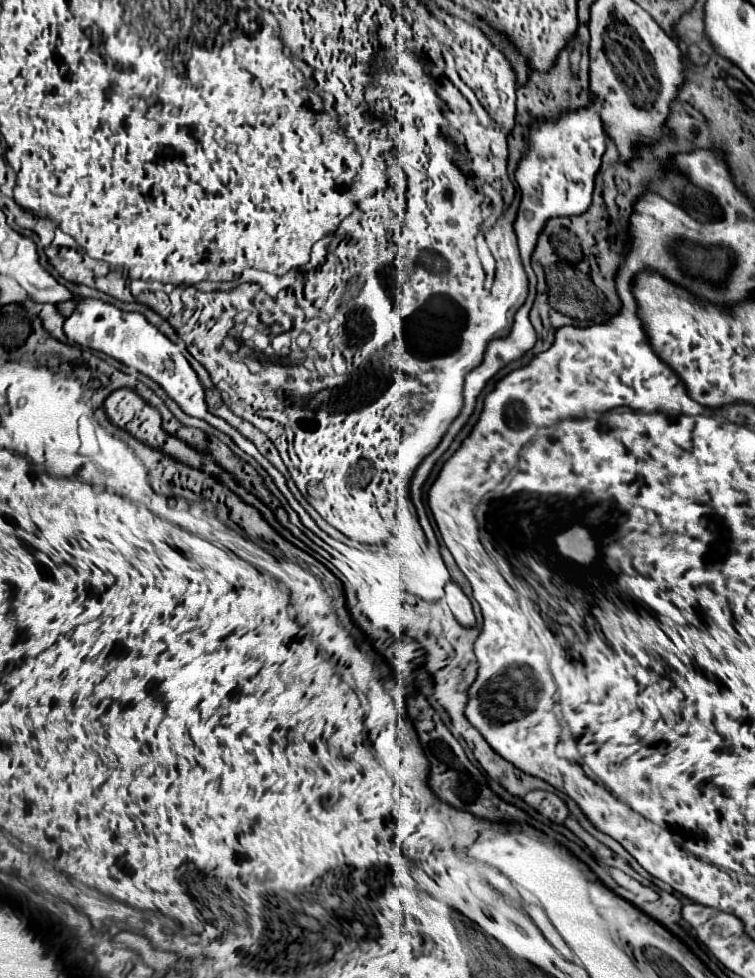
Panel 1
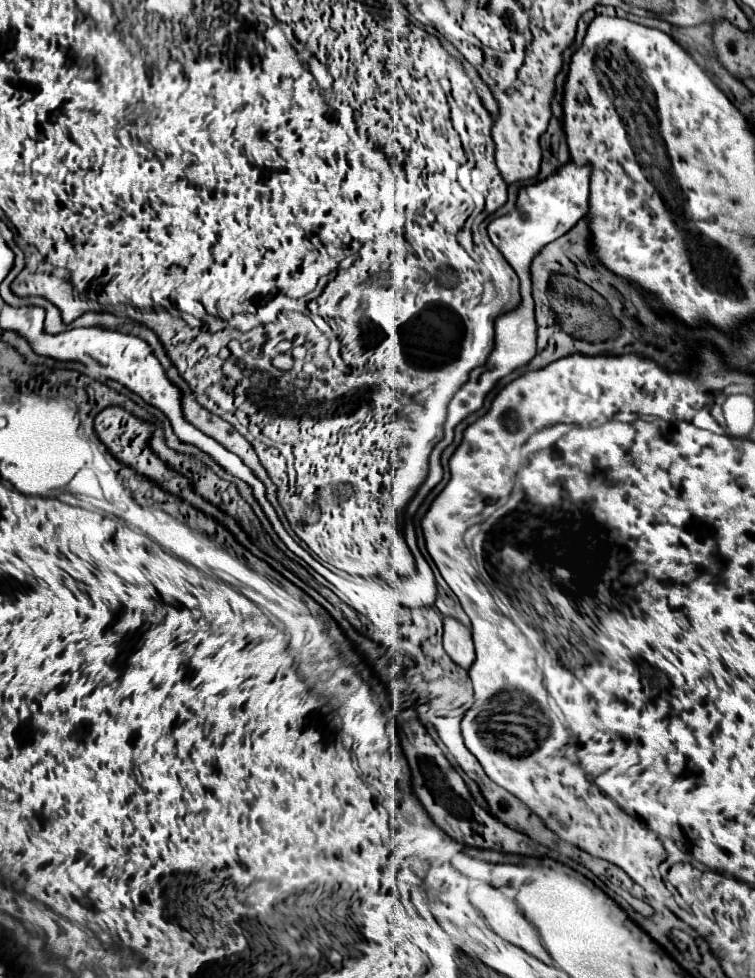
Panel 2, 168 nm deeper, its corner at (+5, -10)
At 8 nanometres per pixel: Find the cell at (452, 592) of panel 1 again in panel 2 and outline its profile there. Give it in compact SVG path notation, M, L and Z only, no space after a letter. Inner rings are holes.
M451 616L443 618L443 626L445 626L445 634L443 634L443 648L445 648L445 652L459 666L469 670L473 660L475 660L471 630L467 626L463 626L459 620L451 618Z

